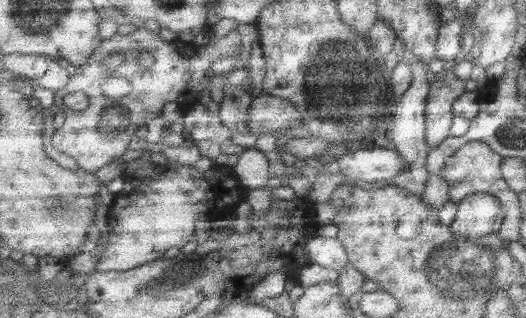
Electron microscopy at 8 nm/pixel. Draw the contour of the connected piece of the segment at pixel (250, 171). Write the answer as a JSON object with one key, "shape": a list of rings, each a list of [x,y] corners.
{"shape":[[[259,148],[243,150],[239,162],[235,164],[235,172],[247,190],[267,190],[267,182],[271,178],[271,160]]]}

